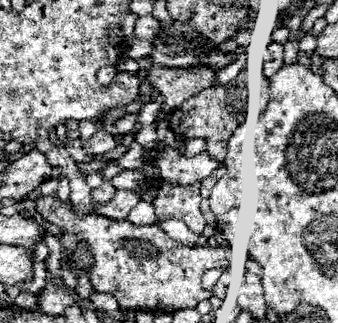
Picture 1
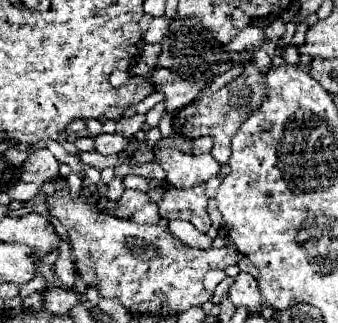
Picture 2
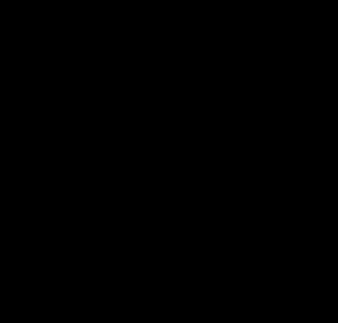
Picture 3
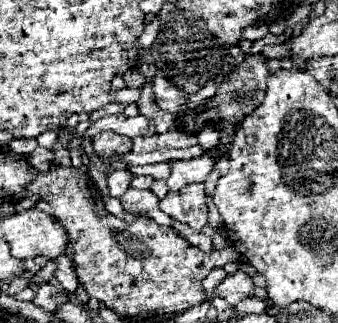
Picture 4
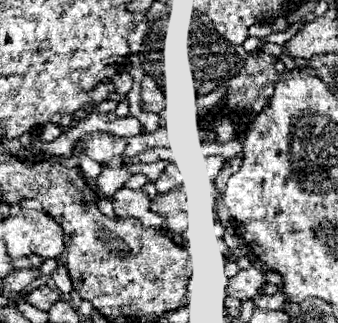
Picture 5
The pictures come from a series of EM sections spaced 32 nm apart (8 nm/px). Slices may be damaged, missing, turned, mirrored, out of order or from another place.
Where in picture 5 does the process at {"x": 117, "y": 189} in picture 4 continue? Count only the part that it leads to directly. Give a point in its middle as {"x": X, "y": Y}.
{"x": 113, "y": 179}

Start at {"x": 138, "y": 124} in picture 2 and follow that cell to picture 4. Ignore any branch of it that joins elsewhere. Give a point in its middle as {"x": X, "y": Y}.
{"x": 129, "y": 127}

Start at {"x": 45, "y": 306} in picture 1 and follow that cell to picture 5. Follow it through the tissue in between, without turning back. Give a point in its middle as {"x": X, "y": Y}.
{"x": 44, "y": 297}

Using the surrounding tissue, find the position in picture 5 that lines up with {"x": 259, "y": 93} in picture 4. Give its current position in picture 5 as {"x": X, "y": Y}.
{"x": 268, "y": 92}

